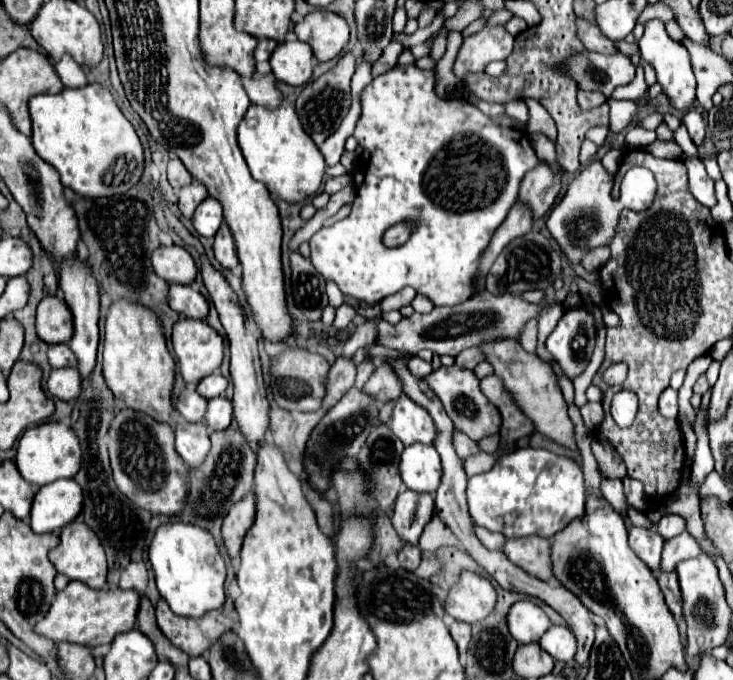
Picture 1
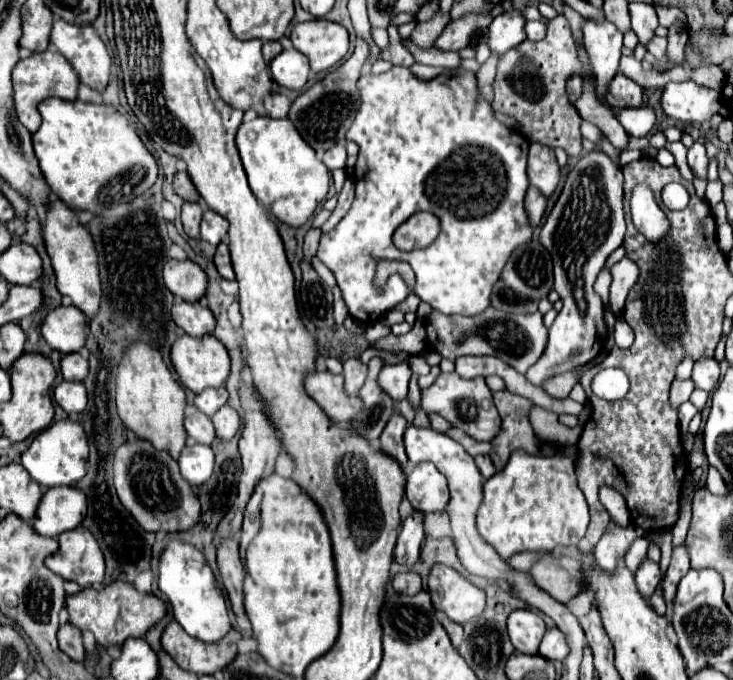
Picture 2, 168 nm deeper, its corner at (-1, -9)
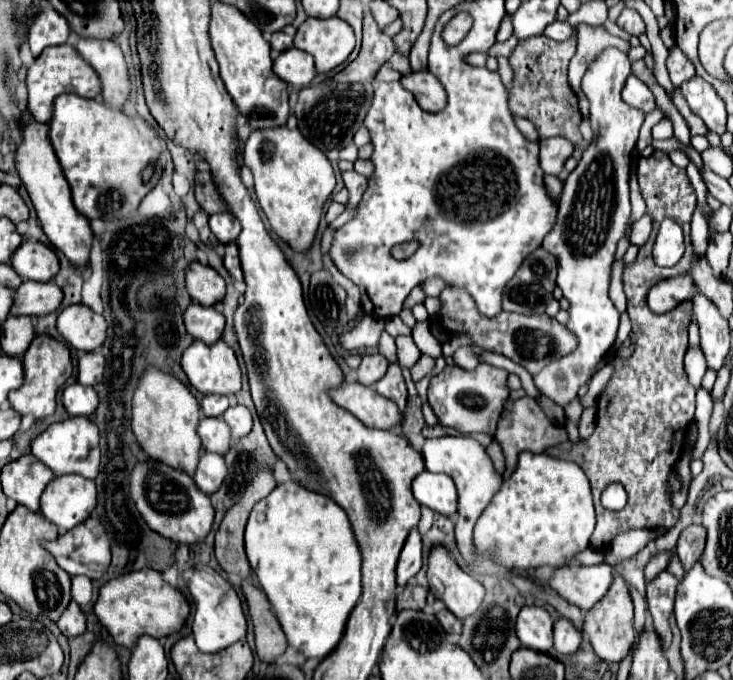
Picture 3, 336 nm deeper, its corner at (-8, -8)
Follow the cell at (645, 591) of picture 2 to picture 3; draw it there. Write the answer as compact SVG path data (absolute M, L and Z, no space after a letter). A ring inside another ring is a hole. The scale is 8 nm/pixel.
M661 572L655 580L647 582L647 606L655 622L655 630L663 640L663 648L671 644L671 628L669 628L669 614L673 612L675 602L675 588L679 580L675 580L669 572Z

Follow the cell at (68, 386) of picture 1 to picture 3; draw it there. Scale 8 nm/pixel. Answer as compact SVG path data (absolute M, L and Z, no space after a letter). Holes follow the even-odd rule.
M75 382L63 390L63 406L69 416L91 416L97 404L97 392L91 386L81 386L79 382Z

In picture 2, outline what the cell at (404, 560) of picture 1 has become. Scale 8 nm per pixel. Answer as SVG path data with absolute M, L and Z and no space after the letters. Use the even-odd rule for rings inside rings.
M410 571L410 573L400 573L392 583L394 583L396 593L402 593L402 595L416 595L416 593L422 589L420 575L414 573L414 571Z

